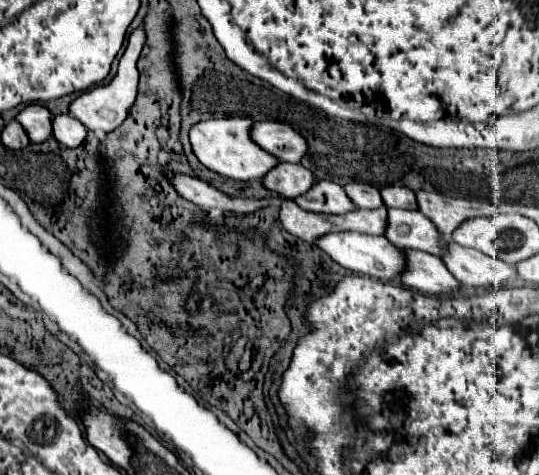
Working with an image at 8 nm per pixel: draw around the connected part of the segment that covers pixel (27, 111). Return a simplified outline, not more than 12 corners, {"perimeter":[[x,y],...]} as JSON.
{"perimeter":[[41,104],[25,106],[17,120],[31,142],[51,136],[51,112]]}

